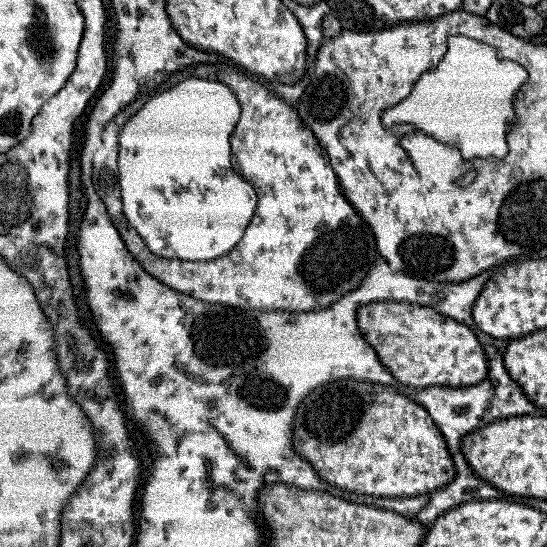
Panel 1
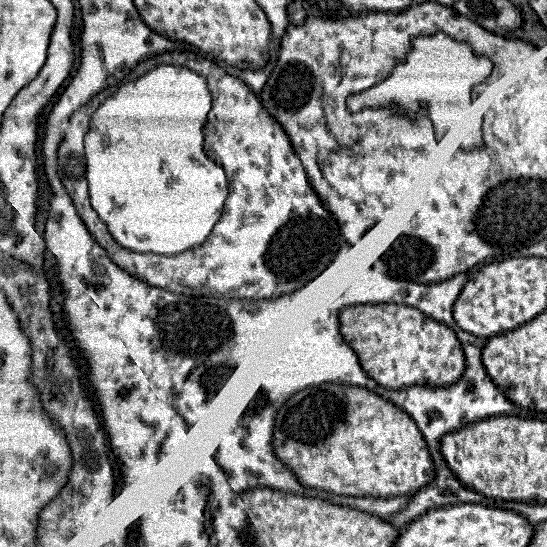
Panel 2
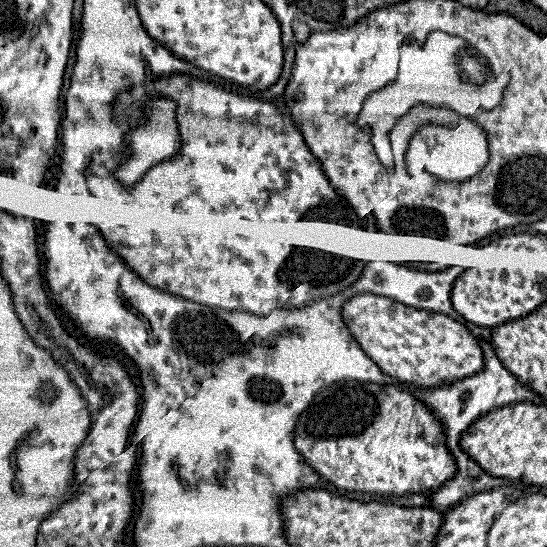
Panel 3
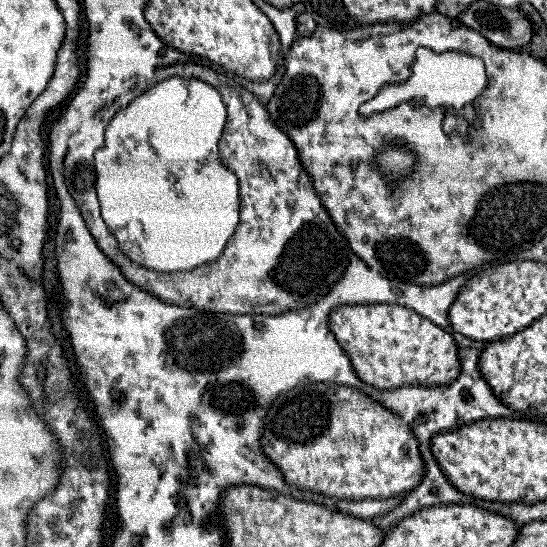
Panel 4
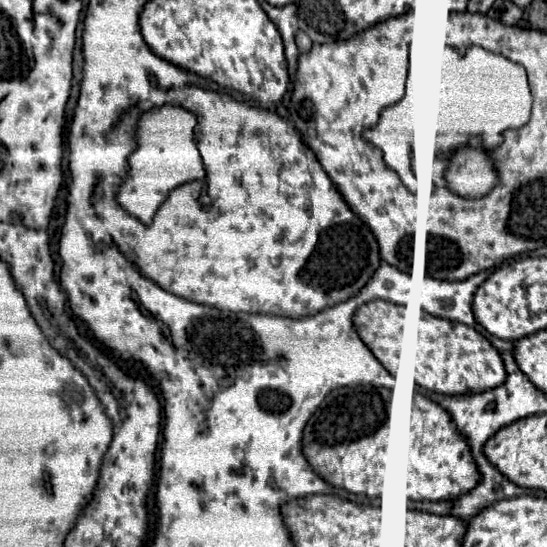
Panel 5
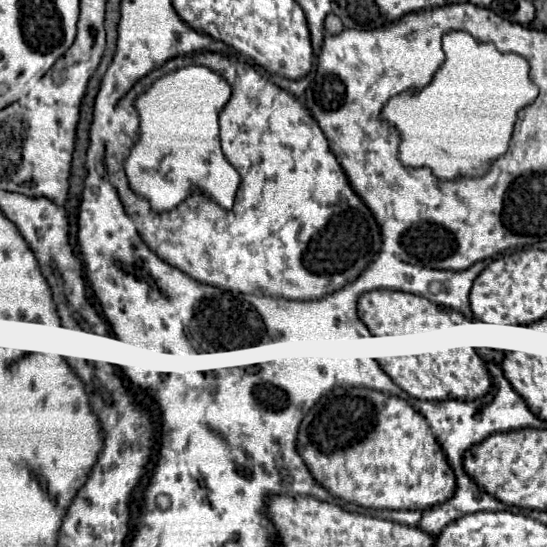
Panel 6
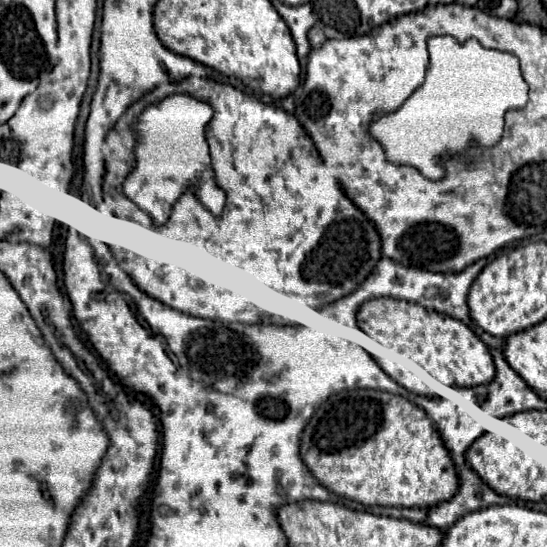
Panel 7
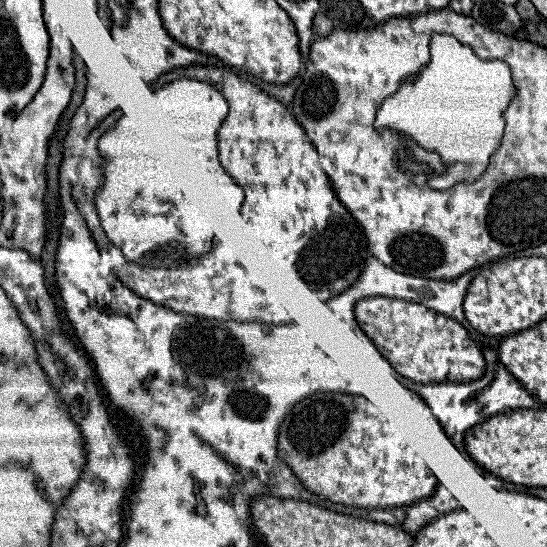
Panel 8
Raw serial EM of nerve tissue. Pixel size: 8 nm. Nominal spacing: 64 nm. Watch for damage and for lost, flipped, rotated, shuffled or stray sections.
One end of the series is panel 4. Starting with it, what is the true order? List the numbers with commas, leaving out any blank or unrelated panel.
4, 2, 1, 8, 6, 7, 5, 3

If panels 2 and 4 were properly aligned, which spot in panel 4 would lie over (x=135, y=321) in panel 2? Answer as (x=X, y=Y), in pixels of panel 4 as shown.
(x=148, y=336)

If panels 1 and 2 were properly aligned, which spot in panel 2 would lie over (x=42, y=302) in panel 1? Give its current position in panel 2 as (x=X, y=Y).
(x=23, y=309)

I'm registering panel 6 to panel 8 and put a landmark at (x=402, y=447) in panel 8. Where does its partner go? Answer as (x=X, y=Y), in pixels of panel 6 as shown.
(x=415, y=448)

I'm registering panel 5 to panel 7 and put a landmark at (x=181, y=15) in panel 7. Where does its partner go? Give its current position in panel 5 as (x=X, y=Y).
(x=167, y=17)

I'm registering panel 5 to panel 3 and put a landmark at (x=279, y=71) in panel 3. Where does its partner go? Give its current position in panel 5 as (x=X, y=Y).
(x=288, y=86)

